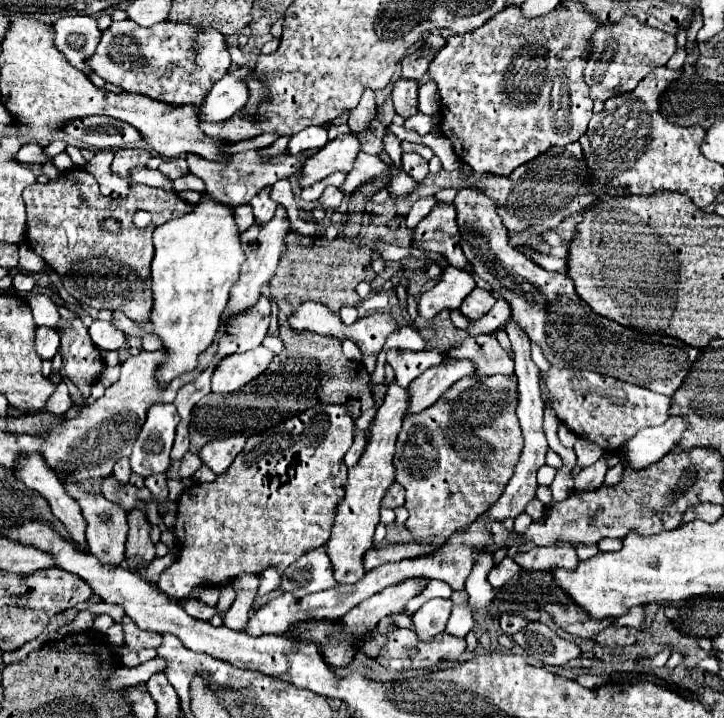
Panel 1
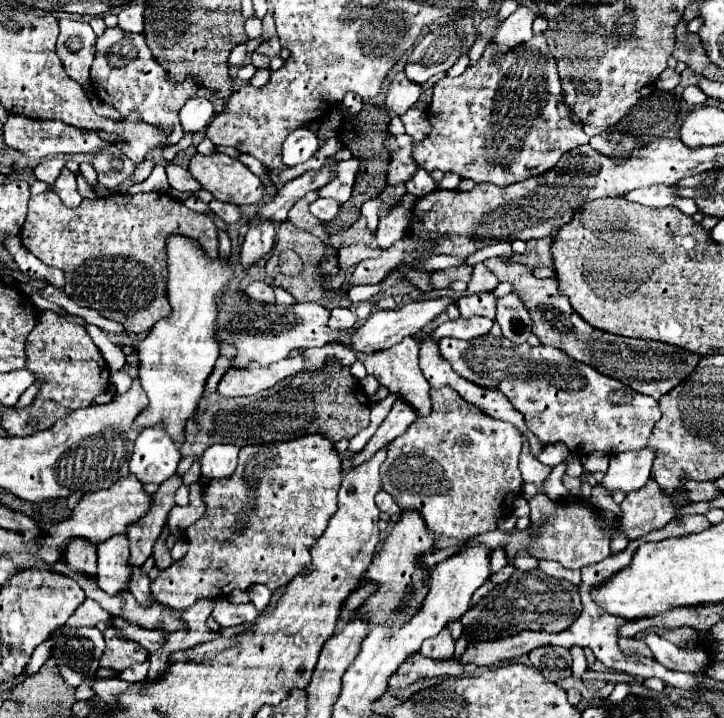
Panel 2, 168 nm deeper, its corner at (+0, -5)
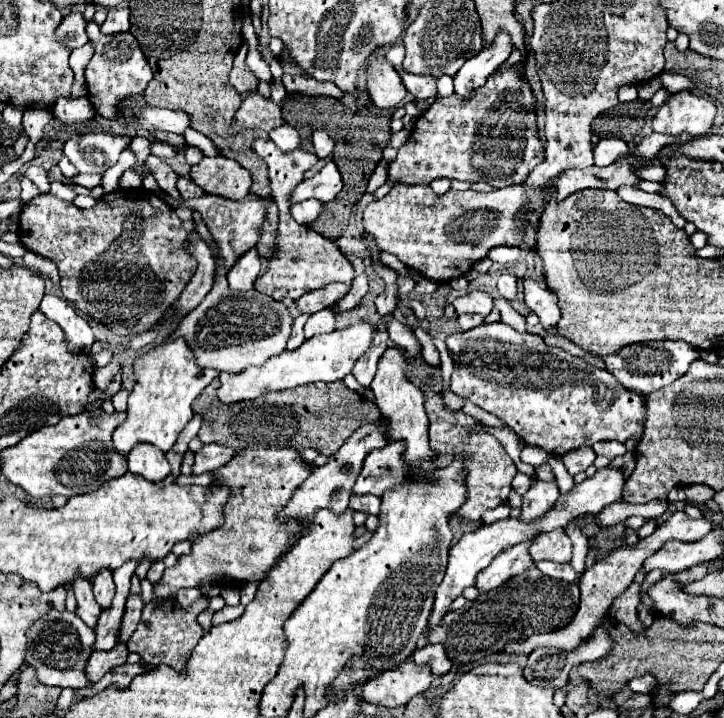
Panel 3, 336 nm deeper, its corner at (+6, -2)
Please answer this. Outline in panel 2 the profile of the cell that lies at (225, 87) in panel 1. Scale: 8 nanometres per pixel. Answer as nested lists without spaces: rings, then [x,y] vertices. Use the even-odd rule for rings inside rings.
[[[192,97],[184,103],[182,111],[180,111],[180,123],[184,127],[184,131],[192,131],[198,133],[202,131],[214,117],[214,103],[206,97]]]

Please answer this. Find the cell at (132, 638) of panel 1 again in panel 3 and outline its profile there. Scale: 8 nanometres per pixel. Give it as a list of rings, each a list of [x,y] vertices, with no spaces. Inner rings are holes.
[[[114,646],[108,652],[92,652],[84,670],[86,678],[90,682],[98,682],[112,668],[126,664],[126,656],[128,656],[128,648],[122,648],[122,646]]]

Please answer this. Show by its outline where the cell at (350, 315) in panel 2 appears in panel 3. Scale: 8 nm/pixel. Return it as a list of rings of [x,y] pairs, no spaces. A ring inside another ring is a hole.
[[[328,308],[328,310],[322,310],[318,314],[312,314],[304,326],[304,334],[306,338],[312,338],[316,334],[326,334],[330,330],[334,330],[334,312]]]

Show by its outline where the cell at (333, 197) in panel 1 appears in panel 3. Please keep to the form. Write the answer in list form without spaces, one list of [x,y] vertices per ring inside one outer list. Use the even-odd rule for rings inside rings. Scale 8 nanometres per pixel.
[[[304,200],[290,208],[290,214],[298,224],[310,224],[320,212],[322,212],[322,202],[318,200]]]

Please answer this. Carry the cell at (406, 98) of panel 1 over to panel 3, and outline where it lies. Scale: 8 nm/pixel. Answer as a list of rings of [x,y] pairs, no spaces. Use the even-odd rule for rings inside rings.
[[[374,58],[366,64],[366,88],[378,108],[394,108],[408,94],[400,74],[386,58]]]

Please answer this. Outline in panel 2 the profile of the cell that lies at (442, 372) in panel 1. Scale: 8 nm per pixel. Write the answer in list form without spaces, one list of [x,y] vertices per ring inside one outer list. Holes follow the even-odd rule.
[[[398,399],[398,401],[392,405],[388,417],[386,417],[386,419],[382,421],[382,425],[376,429],[374,437],[368,441],[368,445],[358,453],[358,457],[356,457],[354,461],[344,461],[344,465],[354,467],[354,465],[360,465],[362,461],[370,459],[378,449],[386,447],[390,441],[394,441],[398,435],[402,435],[416,419],[418,419],[418,411],[416,411],[408,401]]]

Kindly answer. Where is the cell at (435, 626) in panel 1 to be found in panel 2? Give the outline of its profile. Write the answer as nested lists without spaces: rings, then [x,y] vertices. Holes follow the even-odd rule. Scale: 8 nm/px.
[[[444,627],[436,637],[426,639],[420,647],[420,653],[430,659],[448,659],[454,655],[454,639],[450,627]]]

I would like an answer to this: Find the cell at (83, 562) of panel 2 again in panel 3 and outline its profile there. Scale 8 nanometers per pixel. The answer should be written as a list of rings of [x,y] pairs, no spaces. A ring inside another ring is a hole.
[[[78,580],[78,584],[72,584],[72,590],[74,590],[76,600],[78,600],[78,610],[76,610],[76,614],[78,614],[90,628],[94,628],[102,610],[98,608],[98,604],[96,604],[96,600],[94,600],[92,584],[86,584],[86,580]]]

